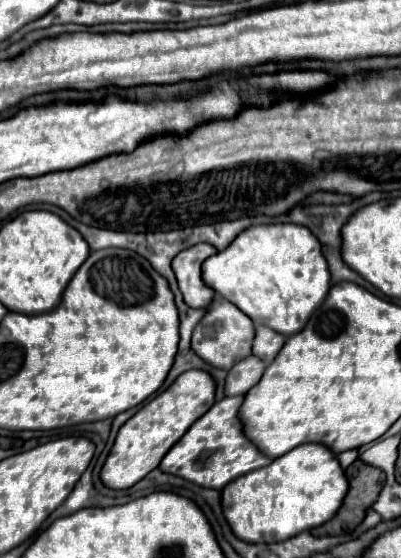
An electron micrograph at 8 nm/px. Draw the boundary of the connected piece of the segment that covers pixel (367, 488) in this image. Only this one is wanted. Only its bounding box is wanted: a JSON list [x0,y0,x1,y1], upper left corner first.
[313,459,385,535]

